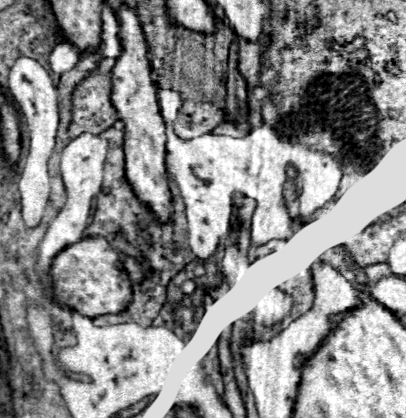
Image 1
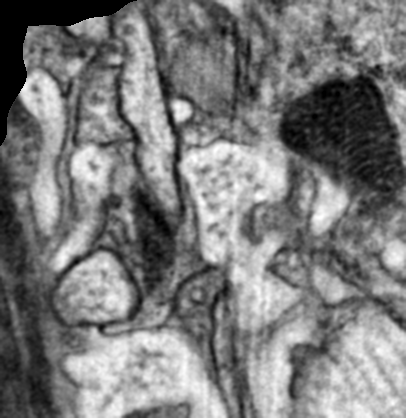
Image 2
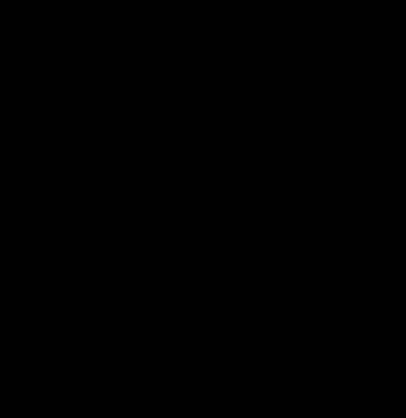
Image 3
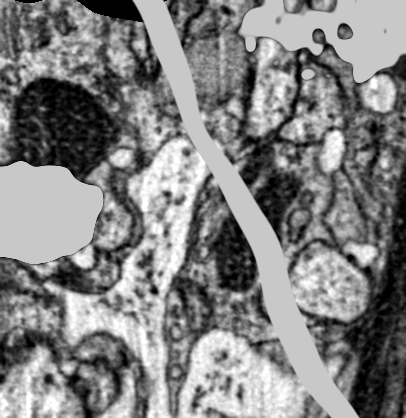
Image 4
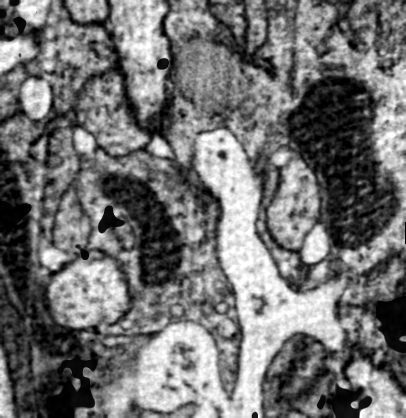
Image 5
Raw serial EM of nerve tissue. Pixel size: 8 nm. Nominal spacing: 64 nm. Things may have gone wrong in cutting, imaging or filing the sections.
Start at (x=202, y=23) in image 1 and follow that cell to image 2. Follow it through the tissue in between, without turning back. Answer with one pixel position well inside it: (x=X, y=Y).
(x=199, y=14)

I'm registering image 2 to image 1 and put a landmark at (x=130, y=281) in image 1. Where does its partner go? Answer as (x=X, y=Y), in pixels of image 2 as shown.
(x=138, y=289)

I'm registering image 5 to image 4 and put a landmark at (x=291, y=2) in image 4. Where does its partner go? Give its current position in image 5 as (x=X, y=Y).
(x=125, y=8)

